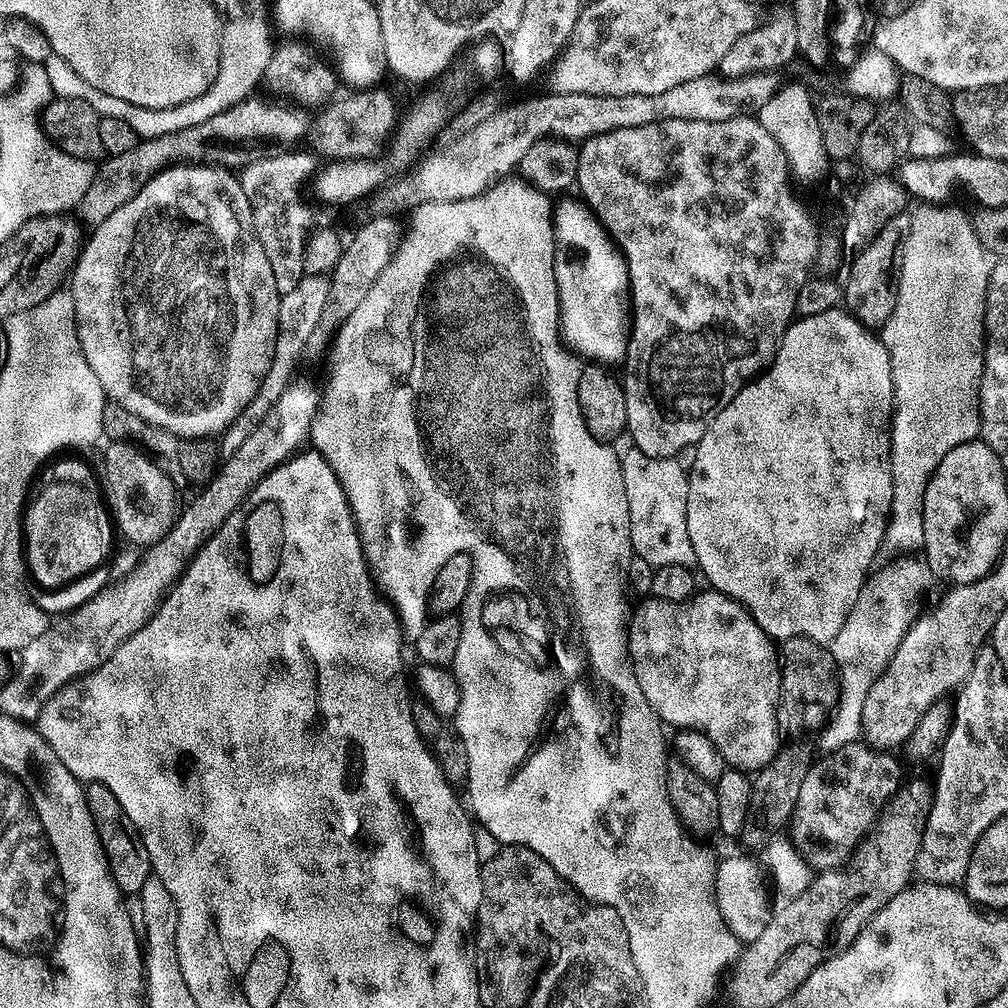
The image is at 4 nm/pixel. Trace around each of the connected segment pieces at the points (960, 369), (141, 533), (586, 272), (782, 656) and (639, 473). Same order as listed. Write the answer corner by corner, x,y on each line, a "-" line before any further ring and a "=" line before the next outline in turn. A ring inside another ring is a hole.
923,203
911,209
910,234
906,234
904,245
900,247
898,261
898,283
896,285
896,305
894,314
879,329
880,340
886,346
890,354
890,370
894,378
894,398
896,403
892,410
892,481
894,482
894,498
890,502
890,514
888,525
884,531
882,542
878,546
875,567
884,568
892,564
899,556
910,556
919,553
924,547
924,495
926,486
938,470
938,462
954,450
954,446
962,446
966,442
977,439
980,436
980,385
984,382
984,363
986,357
986,327
984,325
984,311
988,306
988,279
992,273
992,260
983,244
980,243
977,225
972,225
962,213
950,206
939,206
=
112,442
104,452
104,492
115,527
132,544
159,543
173,528
177,517
178,490
143,448
127,442
-
108,495
108,500
107,496
=
583,199
564,200
554,208
556,281
560,324
571,351
592,362
623,361
630,331
628,268
611,237
=
795,636
789,640
779,641
778,659
780,662
780,700
776,704
776,725
781,733
789,737
800,738
804,732
815,733
828,723
829,716
836,708
840,697
840,675
836,673
836,663
831,651
825,645
814,642
805,636
=
634,446
620,456
626,506
630,506
632,551
655,569
666,566
696,568
694,546
690,546
690,530
686,526
688,468
680,462
676,458
650,458

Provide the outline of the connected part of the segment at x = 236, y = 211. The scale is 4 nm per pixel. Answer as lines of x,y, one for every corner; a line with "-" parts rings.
177,164
174,168
163,168
157,176
150,178
150,182
146,182
146,186
142,186
142,190
138,190
138,194
134,194
134,198
130,198
130,202
118,206
118,210
114,210
114,214
110,214
106,222
95,225
91,232
88,245
85,243
79,249
75,265
71,269
70,291
74,298
76,329
82,354
86,362
90,362
90,370
98,374
98,382
102,382
105,397
181,438
212,438
223,433
234,422
234,418
242,414
246,402
250,402
250,398
258,394
258,386
266,370
270,370
278,334
278,306
282,295
274,282
274,270
270,270
266,250
262,250
262,242
258,242
250,202
246,202
246,194
242,194
239,179
229,169
214,168
211,164

